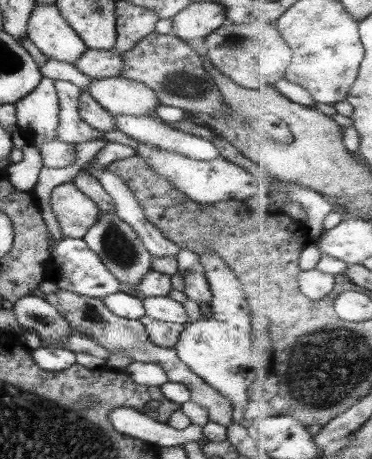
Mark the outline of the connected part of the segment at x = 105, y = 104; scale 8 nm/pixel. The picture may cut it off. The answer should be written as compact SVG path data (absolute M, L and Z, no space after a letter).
M118 77L93 79L85 89L108 113L114 115L153 115L160 104L154 90L143 83Z

